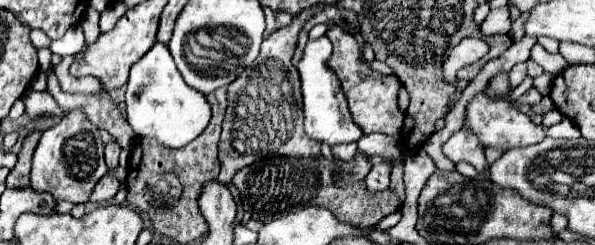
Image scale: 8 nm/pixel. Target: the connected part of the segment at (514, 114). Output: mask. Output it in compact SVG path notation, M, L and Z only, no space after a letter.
M499 72L495 74L489 84L475 94L475 98L467 104L465 110L465 120L463 126L469 128L481 142L483 148L499 148L503 152L511 150L511 148L519 148L519 146L529 146L529 144L537 144L543 138L551 136L551 138L579 138L579 128L567 120L555 126L543 126L543 124L535 124L527 114L523 114L519 110L519 106L515 106L515 102L511 98L507 98L511 92L509 86L509 74L507 72Z

